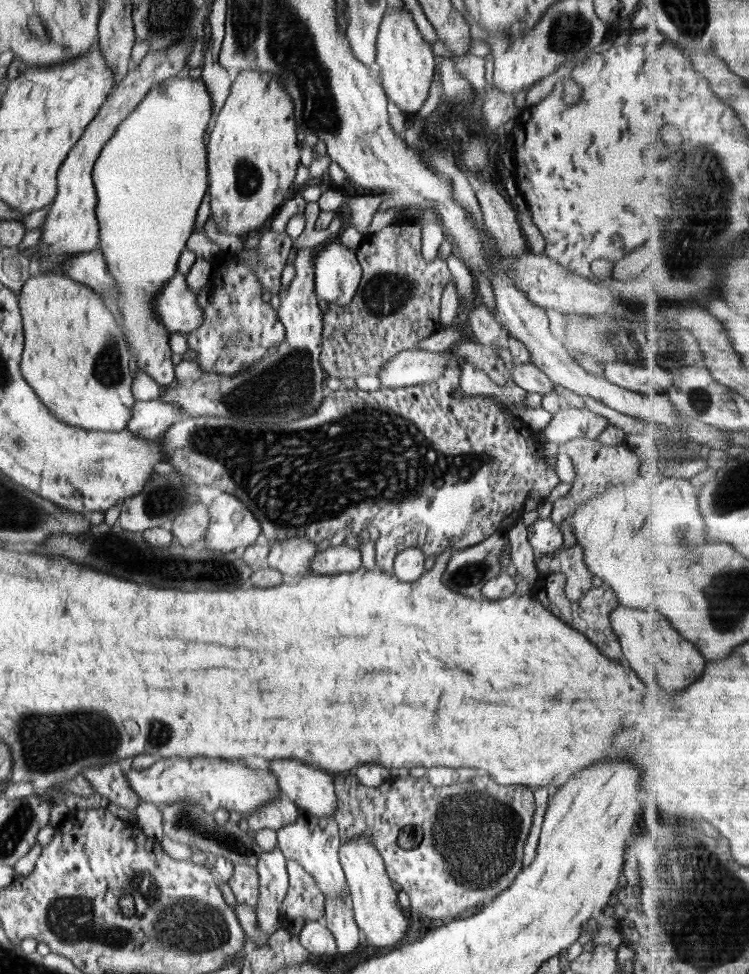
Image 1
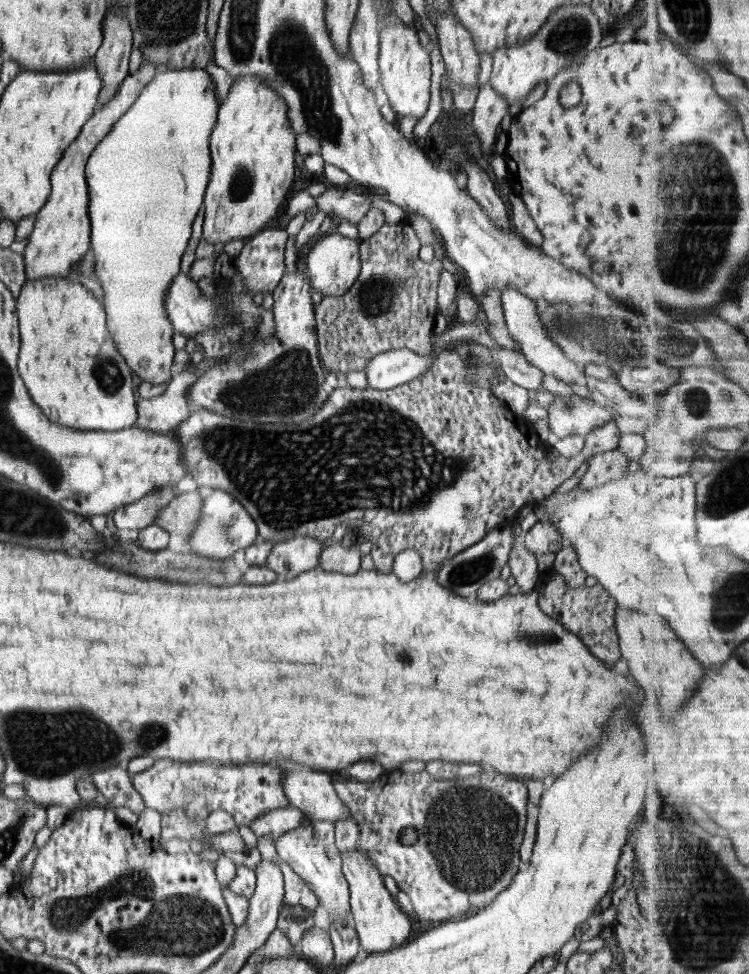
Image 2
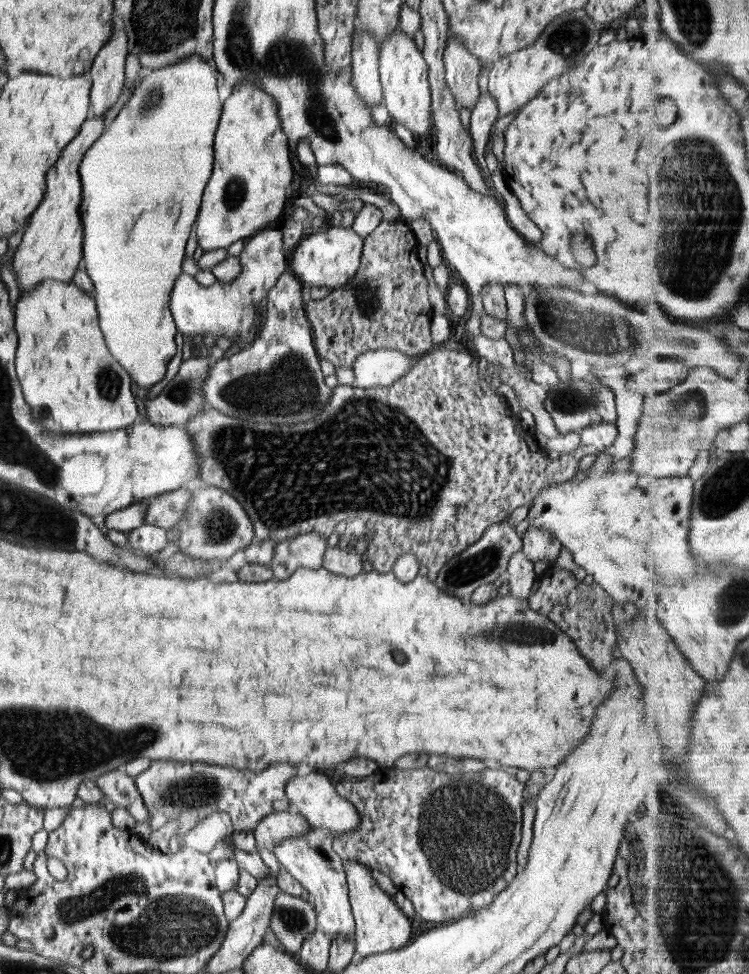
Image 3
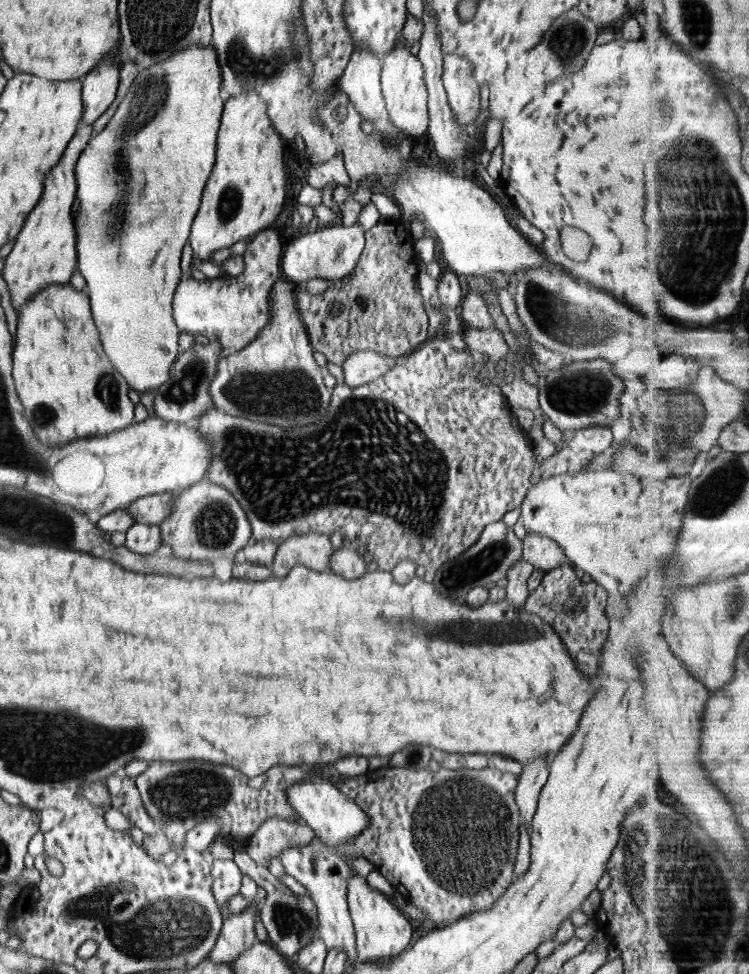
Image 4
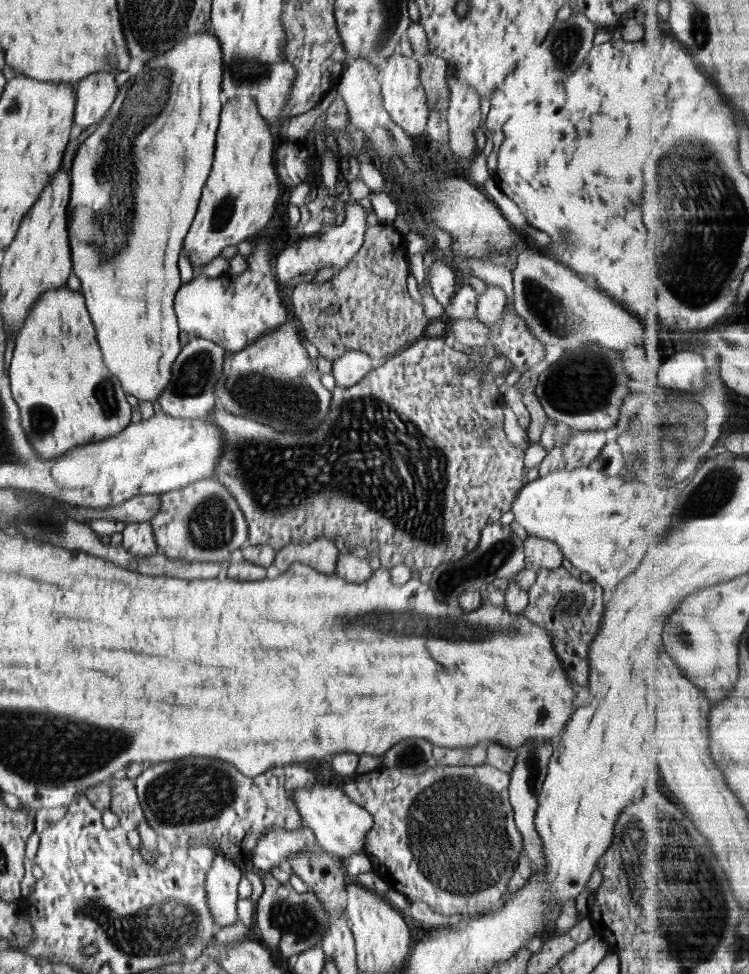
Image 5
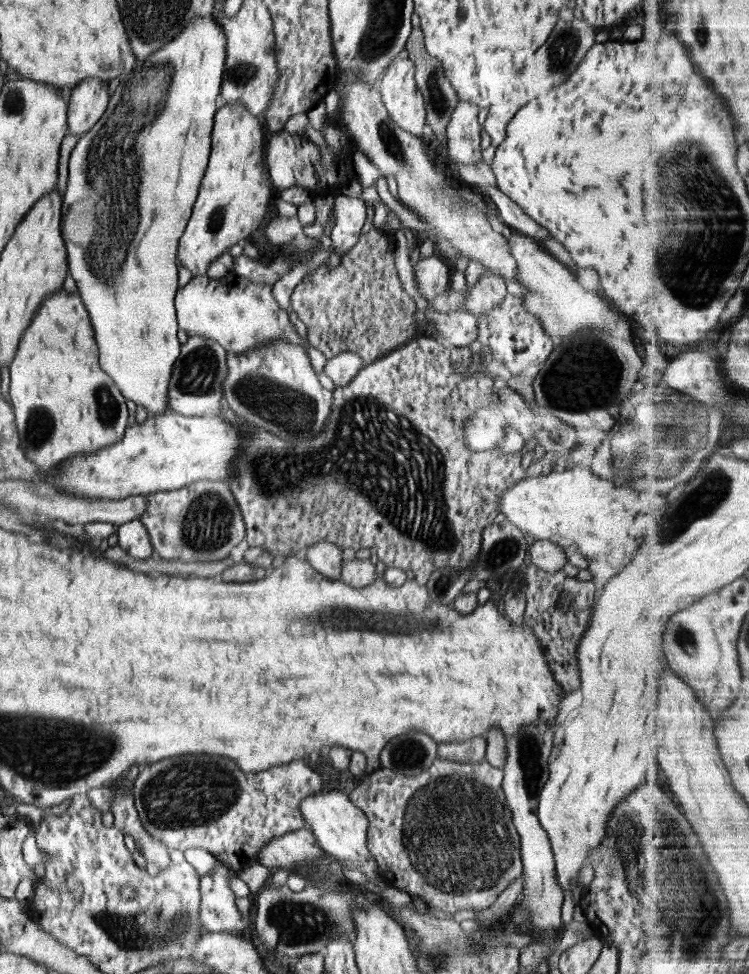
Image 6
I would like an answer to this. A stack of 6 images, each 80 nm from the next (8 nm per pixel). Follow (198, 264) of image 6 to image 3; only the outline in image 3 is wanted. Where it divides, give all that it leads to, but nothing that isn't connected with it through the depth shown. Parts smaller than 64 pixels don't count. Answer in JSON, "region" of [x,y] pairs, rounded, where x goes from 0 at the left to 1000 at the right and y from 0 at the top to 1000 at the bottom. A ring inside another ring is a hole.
{"region":[[[326,82],[312,89],[308,98],[298,104],[284,155],[284,176],[272,194],[262,230],[264,253],[274,260],[286,258],[286,255],[304,255],[316,246],[331,246],[346,237],[366,232],[382,207],[382,193],[393,185],[386,144],[377,133],[368,104],[348,90],[340,89],[336,82]]]}

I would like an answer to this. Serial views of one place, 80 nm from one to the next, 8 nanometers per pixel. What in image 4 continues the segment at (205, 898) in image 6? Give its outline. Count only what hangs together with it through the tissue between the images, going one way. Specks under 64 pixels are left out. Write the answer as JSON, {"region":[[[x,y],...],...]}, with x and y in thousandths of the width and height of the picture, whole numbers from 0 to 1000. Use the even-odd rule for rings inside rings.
{"region":[[[288,882],[282,890],[282,898],[283,918],[296,936],[302,932],[302,926],[319,918],[324,897],[312,883]]]}

